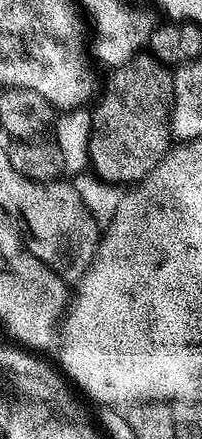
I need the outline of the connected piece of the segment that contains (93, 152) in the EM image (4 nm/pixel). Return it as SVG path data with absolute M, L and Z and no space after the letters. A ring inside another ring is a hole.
M145 53L126 60L110 73L99 104L90 108L87 162L104 183L137 185L167 158L173 146L171 102L175 100L175 80L166 66Z

